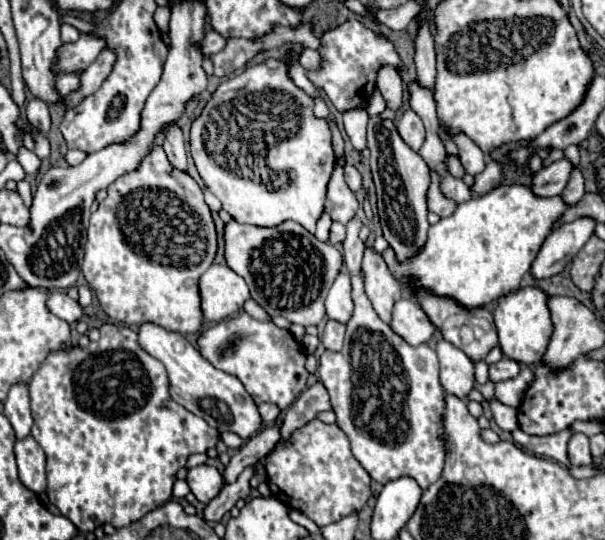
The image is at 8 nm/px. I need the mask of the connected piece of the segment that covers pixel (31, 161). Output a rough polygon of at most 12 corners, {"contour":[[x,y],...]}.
{"contour":[[25,147],[19,151],[17,161],[27,175],[35,173],[41,165],[39,157]]}

